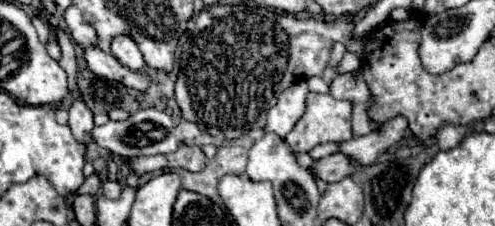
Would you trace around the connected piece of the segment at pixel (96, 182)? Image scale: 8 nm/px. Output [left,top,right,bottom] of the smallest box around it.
[77,173,101,195]

